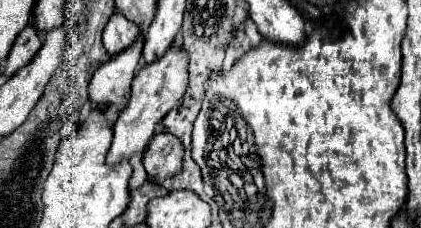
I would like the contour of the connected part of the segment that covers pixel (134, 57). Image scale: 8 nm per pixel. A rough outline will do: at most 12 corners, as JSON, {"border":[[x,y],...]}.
{"border":[[144,32],[94,72],[88,98],[96,106],[128,102],[140,66]]}

